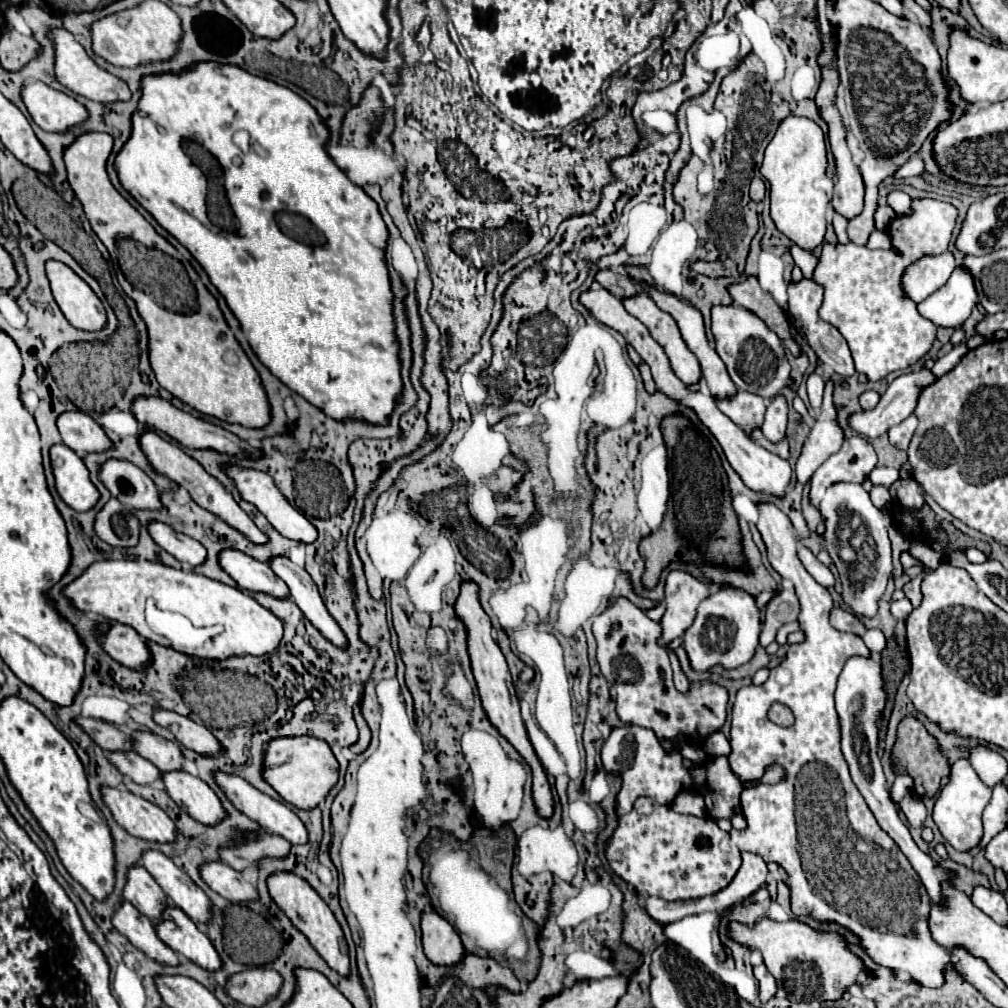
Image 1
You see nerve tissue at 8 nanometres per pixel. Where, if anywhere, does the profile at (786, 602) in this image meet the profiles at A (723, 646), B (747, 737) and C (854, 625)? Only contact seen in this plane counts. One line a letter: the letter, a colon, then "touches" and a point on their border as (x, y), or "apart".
A: touches (760, 629)
B: touches (797, 597)
C: apart

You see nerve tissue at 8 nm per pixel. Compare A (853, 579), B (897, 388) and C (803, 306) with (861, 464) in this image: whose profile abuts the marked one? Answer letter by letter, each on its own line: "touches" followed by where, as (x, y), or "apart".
A: touches (834, 484)
B: touches (864, 437)
C: apart

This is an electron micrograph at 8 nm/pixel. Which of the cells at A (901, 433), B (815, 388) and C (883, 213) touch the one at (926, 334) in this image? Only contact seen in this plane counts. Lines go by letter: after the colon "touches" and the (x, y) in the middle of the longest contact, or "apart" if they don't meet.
A: apart
B: apart
C: touches (889, 223)

